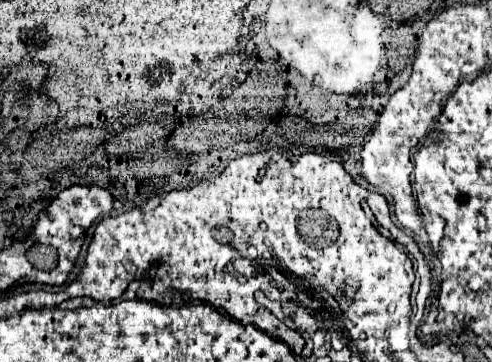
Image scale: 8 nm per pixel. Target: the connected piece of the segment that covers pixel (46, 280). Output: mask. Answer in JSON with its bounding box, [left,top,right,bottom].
[20,186,112,286]

